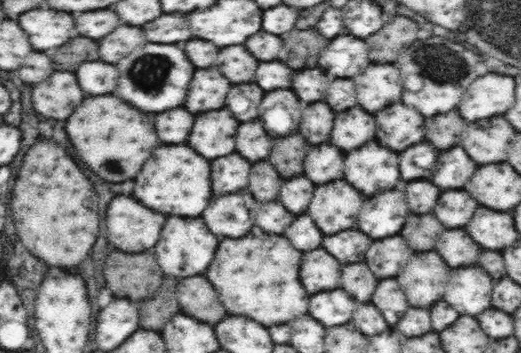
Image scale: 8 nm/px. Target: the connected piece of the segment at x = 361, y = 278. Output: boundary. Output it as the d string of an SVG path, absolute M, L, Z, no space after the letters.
M350 264L342 270L340 288L352 294L358 302L368 302L378 286L378 278L370 272L366 264Z

